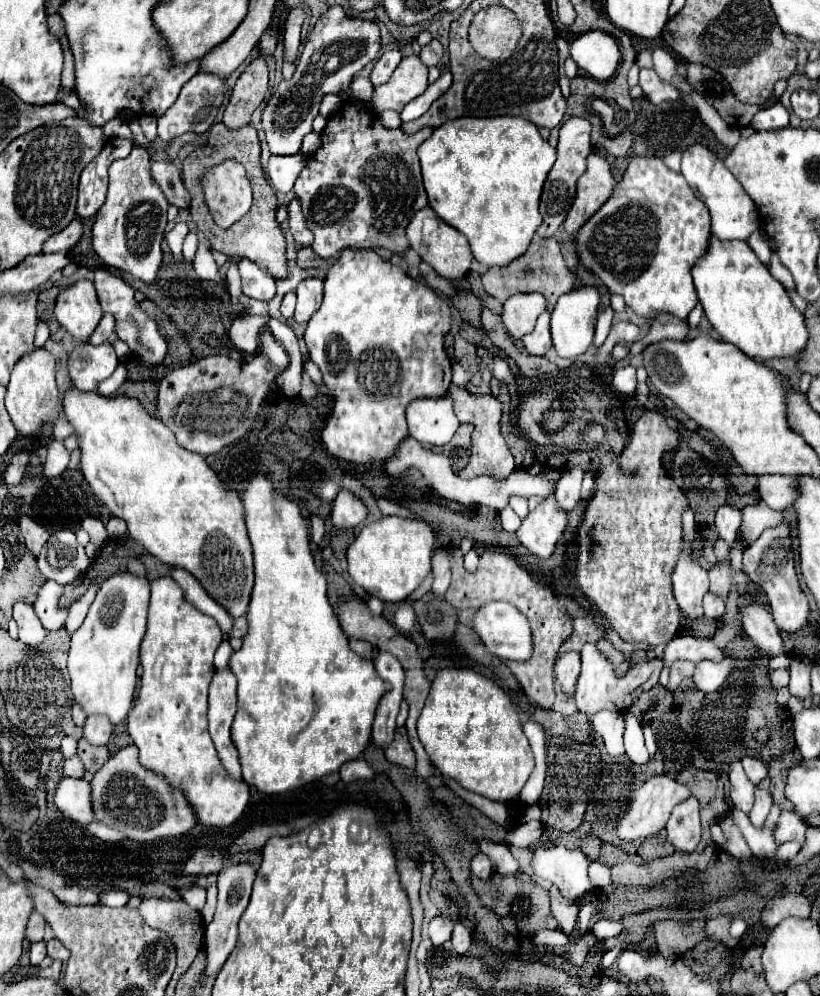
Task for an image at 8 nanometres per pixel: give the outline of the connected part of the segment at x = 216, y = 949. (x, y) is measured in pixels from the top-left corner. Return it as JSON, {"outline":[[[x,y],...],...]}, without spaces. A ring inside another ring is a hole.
{"outline":[[[232,864],[224,870],[218,872],[218,908],[214,914],[214,920],[206,926],[206,956],[208,956],[208,964],[206,964],[206,972],[204,978],[214,976],[222,964],[226,962],[226,958],[230,956],[230,952],[236,946],[236,938],[238,938],[238,920],[242,916],[242,912],[248,906],[250,894],[252,894],[252,886],[256,880],[256,872],[258,866],[254,864]]]}

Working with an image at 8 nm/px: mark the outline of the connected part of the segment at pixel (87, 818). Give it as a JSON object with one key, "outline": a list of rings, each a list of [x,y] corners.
{"outline":[[[62,778],[60,786],[54,794],[56,808],[74,822],[94,822],[92,812],[92,800],[90,800],[90,782],[88,780],[76,780],[76,778]]]}

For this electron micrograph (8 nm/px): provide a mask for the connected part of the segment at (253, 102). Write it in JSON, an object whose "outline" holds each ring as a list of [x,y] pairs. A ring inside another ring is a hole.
{"outline":[[[258,56],[236,80],[230,94],[230,104],[224,110],[222,124],[236,128],[250,124],[252,112],[260,106],[266,94],[268,94],[268,68],[264,58]]]}

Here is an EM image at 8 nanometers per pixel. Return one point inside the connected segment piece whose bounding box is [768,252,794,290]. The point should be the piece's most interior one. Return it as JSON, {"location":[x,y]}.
{"location":[777,270]}

